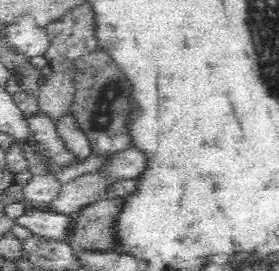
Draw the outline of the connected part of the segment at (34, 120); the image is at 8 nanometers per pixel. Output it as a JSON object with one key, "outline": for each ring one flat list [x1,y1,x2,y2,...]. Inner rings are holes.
{"outline":[[39,113,35,117,30,117,29,127,36,132,37,144,44,145,48,155,52,155,52,159,59,167,64,168,84,160,67,149,58,132,56,121,47,114]]}

